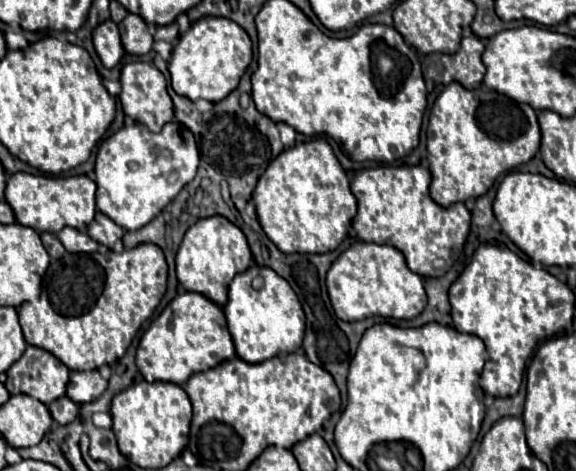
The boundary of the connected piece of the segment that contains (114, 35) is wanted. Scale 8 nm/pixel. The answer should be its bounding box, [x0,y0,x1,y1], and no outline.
[94,20,124,68]

